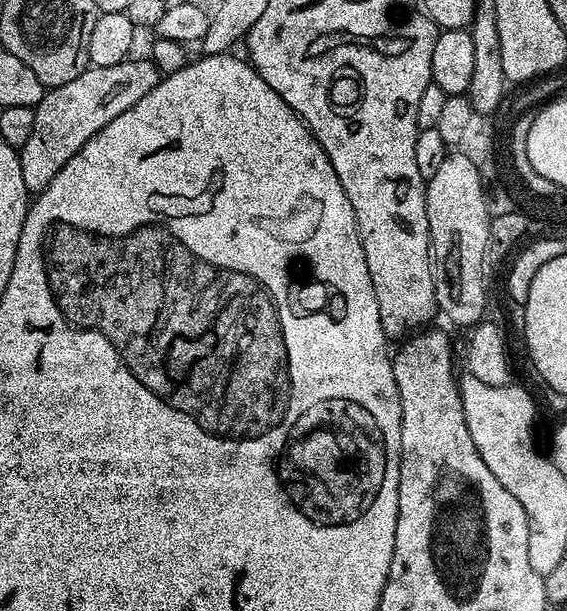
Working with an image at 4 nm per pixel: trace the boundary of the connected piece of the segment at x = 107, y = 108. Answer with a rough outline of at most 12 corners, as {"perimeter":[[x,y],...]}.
{"perimeter":[[149,57],[51,86],[18,151],[37,196],[160,80]]}

